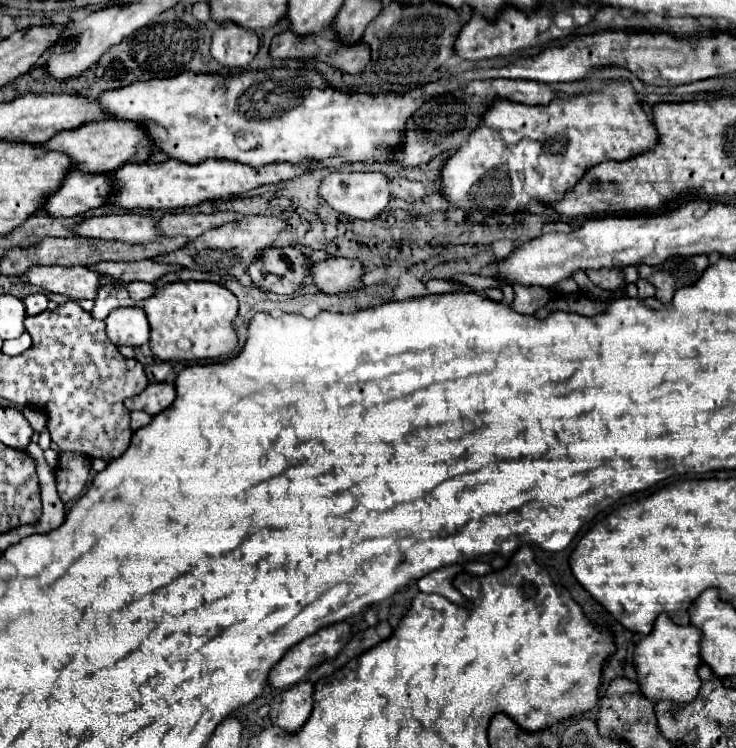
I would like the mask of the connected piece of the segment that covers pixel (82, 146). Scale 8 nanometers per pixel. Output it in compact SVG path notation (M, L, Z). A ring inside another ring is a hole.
M95 120L89 124L81 124L79 128L73 130L63 130L45 144L41 144L43 150L59 150L71 158L71 170L73 172L83 172L83 174L109 174L121 168L123 164L135 160L133 156L137 154L137 162L145 162L151 154L151 140L149 136L139 128L135 122L127 120Z

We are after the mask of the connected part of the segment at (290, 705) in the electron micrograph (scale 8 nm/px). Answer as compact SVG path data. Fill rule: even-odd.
M307 680L295 684L291 690L275 698L270 707L270 718L275 726L285 732L301 728L313 710L313 684Z

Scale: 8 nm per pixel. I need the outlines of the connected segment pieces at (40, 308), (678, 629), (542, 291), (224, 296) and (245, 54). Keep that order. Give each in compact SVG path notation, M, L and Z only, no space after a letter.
M29 294L23 302L25 302L25 308L27 308L29 316L41 314L49 308L49 298L45 294Z
M665 612L655 620L655 626L649 636L645 636L637 648L633 664L639 674L641 692L649 700L673 700L673 702L691 702L699 692L699 676L697 668L701 664L699 656L699 640L703 632L699 632L693 624L679 626Z
M515 284L515 300L513 300L513 310L517 310L519 314L529 314L533 316L539 308L547 306L553 298L551 290L547 288L527 288L527 286L519 286Z
M173 282L159 288L151 298L143 300L143 310L151 326L151 352L163 362L193 362L215 360L237 350L237 332L233 320L237 318L237 298L223 286L213 282Z
M223 24L215 28L211 42L211 56L227 68L247 68L259 50L259 36L237 28L235 24Z

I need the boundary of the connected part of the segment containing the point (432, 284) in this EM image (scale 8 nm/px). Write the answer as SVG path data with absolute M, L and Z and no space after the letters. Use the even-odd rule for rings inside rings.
M434 279L426 283L426 287L431 294L443 294L455 292L462 288L461 284L455 284L450 280Z

